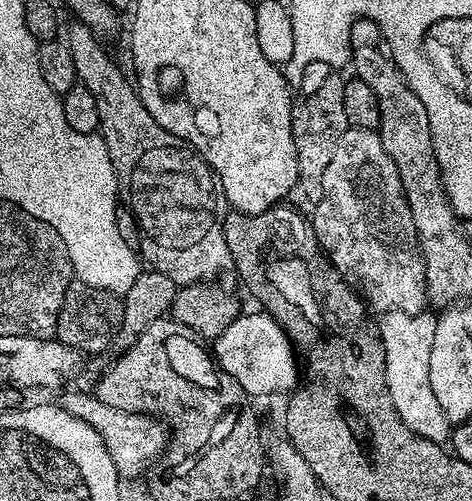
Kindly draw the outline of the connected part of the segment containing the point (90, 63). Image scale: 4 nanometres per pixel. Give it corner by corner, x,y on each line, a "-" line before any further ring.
75,20
70,23
72,26
68,28
67,35
65,35
65,41
67,47
71,49
71,55
73,56
73,64
75,65
76,79
88,90
93,96
93,100
97,100
97,112
99,113
99,129
98,133
103,135
105,140
105,148
109,148
109,160
113,164
113,172
115,173
115,179
119,185
117,194
121,199
122,205
130,208
133,212
133,216
137,220
139,230
142,234
142,257
145,259
146,265
152,270
156,270
159,273
163,273
169,278
169,280
175,282
179,288
185,286
193,286
201,282
205,282
214,279
214,274
219,274
223,269
232,265
231,253
229,248
225,244
225,236
223,235
223,224
221,221
221,213
215,207
215,194
217,198
217,179
214,174
211,173
210,166
203,157
200,156
199,151
194,146
188,146
185,140
181,140
177,136
173,136
165,128
161,128
161,124
157,124
157,120
153,120
153,116
149,116
149,112
145,108
145,104
139,99
138,89
133,85
132,79
123,75
123,70
114,62
113,59
107,55
107,50
102,41
96,38
94,32
92,32
88,26
83,25
82,22

